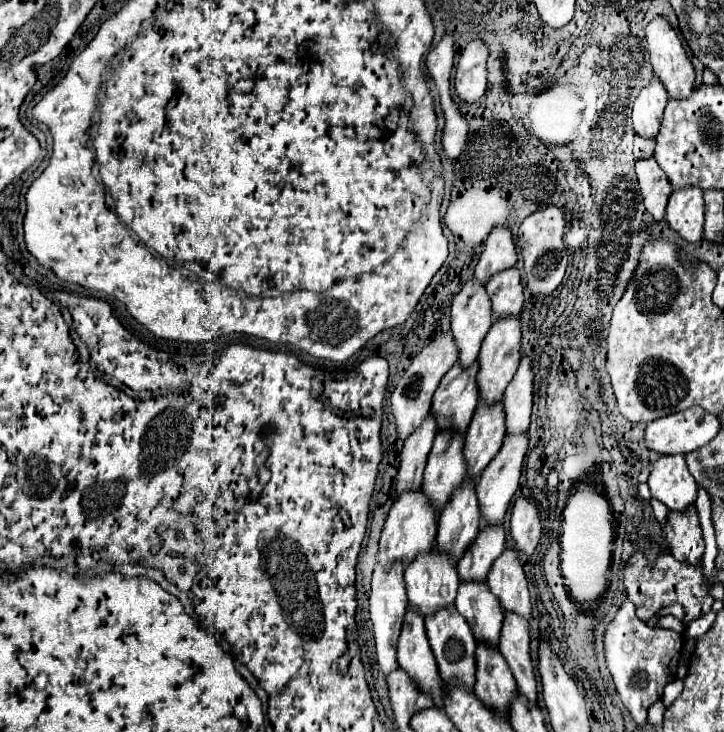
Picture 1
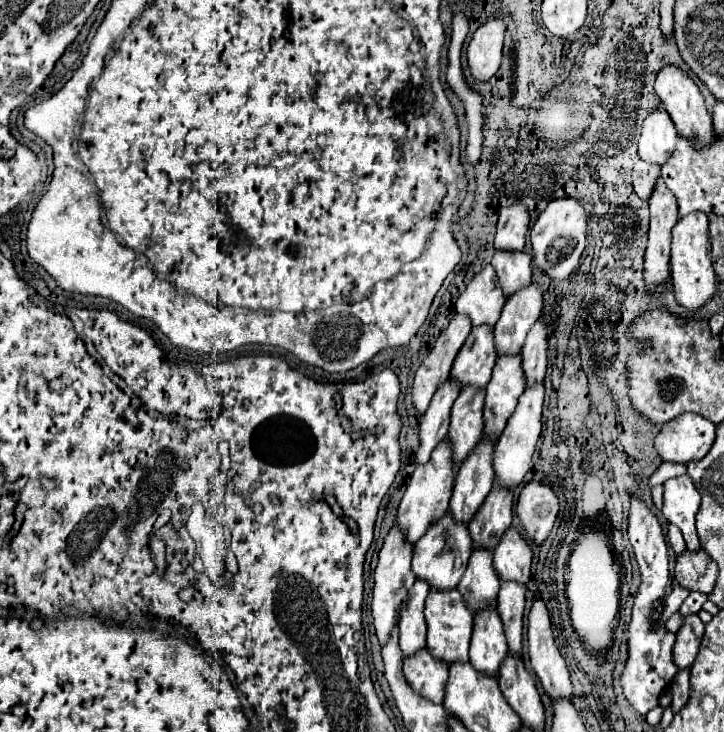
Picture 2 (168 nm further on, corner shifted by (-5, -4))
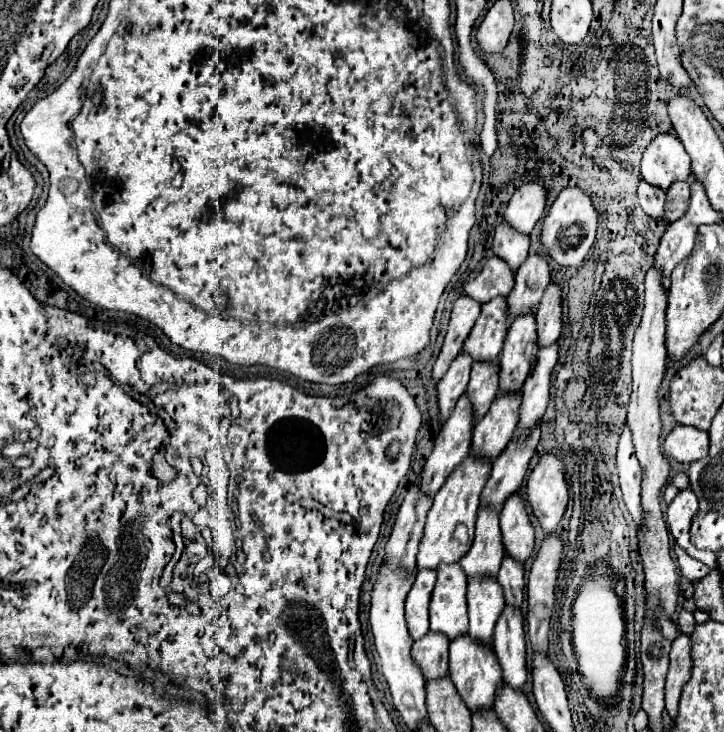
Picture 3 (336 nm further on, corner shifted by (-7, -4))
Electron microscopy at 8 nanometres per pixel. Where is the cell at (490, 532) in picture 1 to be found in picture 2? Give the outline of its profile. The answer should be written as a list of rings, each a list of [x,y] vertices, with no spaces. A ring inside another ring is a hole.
[[[492,488],[480,512],[468,524],[472,546],[492,552],[510,526],[512,526],[512,492]]]

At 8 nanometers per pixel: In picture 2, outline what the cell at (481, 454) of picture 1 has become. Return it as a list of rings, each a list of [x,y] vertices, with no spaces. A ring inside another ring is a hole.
[[[500,356],[496,360],[492,380],[486,386],[486,400],[484,400],[484,438],[486,440],[496,442],[500,438],[524,388],[526,388],[526,382],[520,368],[520,356],[516,356],[514,360],[510,360],[510,356],[502,360]]]

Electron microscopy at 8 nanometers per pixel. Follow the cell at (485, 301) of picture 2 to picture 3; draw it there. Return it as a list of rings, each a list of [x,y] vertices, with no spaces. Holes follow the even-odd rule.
[[[492,256],[484,264],[482,272],[464,286],[464,292],[478,300],[480,304],[484,304],[496,296],[508,296],[512,288],[514,288],[512,268],[498,256]]]

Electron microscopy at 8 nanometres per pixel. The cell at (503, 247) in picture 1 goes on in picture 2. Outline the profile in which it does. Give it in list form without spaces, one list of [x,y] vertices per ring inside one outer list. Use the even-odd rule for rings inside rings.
[[[508,206],[500,212],[498,218],[498,232],[494,246],[496,250],[508,250],[508,252],[522,252],[526,242],[530,216],[524,206]]]

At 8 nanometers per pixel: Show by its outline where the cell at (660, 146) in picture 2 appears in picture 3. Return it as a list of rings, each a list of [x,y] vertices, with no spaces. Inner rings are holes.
[[[658,134],[642,156],[640,174],[644,182],[668,192],[674,182],[690,178],[690,156],[674,134]]]

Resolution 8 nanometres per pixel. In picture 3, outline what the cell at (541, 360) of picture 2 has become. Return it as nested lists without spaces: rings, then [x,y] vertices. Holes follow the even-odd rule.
[[[550,282],[544,290],[544,296],[536,310],[538,322],[538,344],[554,344],[562,330],[562,288],[556,282]]]

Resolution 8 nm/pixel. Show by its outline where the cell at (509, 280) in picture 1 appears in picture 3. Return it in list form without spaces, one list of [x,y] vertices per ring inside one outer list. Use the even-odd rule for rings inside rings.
[[[502,222],[502,224],[496,226],[492,250],[494,250],[496,256],[504,258],[514,270],[522,264],[522,260],[526,260],[528,248],[530,248],[530,238],[526,234],[516,232],[506,222]]]

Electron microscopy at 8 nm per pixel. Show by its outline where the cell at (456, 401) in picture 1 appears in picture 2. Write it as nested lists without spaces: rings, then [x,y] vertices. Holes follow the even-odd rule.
[[[472,328],[470,340],[466,340],[466,346],[462,346],[462,352],[454,362],[450,378],[460,386],[474,386],[484,390],[490,382],[496,358],[498,356],[494,352],[492,328]]]

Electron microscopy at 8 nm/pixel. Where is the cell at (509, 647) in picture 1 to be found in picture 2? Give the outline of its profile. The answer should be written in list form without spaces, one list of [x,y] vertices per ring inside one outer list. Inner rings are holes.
[[[502,584],[498,594],[498,614],[504,624],[504,634],[512,656],[522,654],[522,630],[524,630],[524,606],[526,588],[520,584]]]

